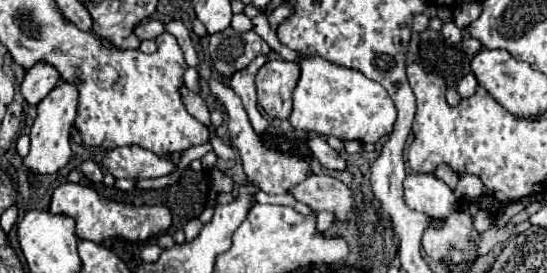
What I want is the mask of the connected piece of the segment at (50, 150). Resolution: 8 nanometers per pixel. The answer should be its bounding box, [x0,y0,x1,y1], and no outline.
[23,81,77,173]

